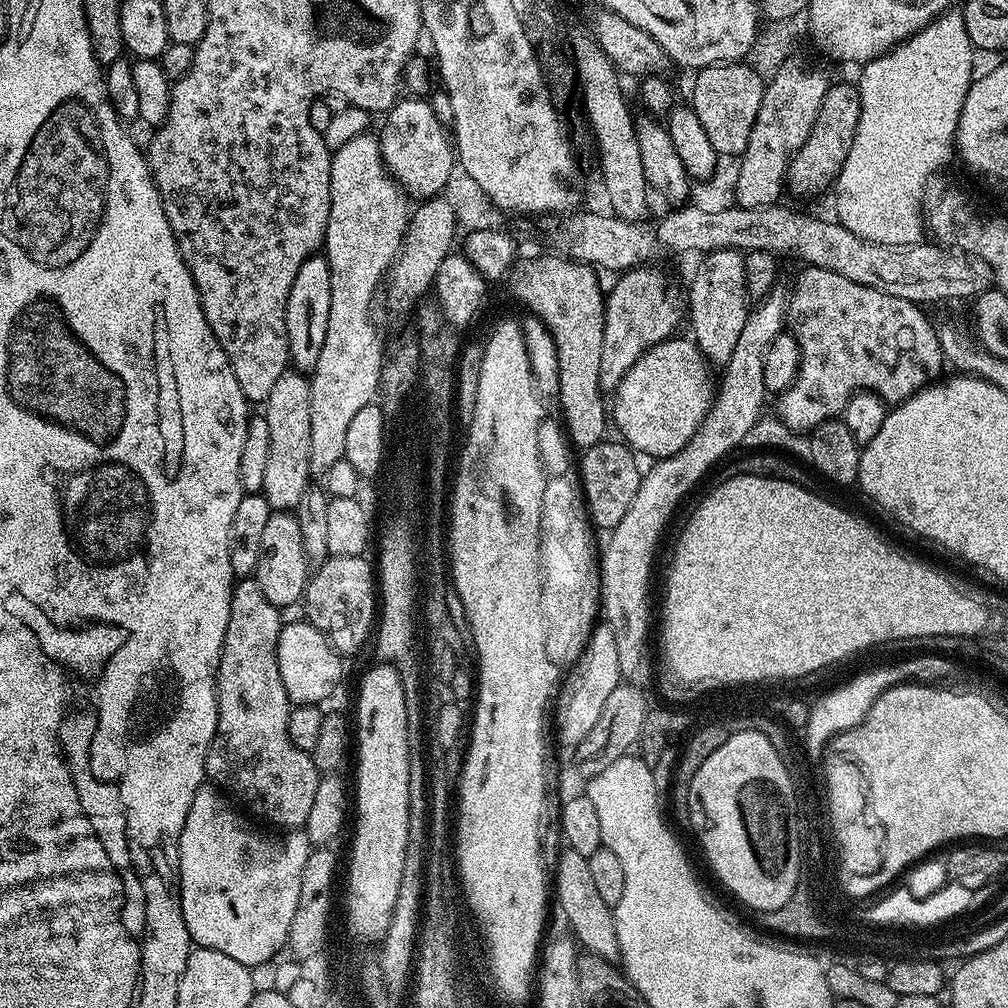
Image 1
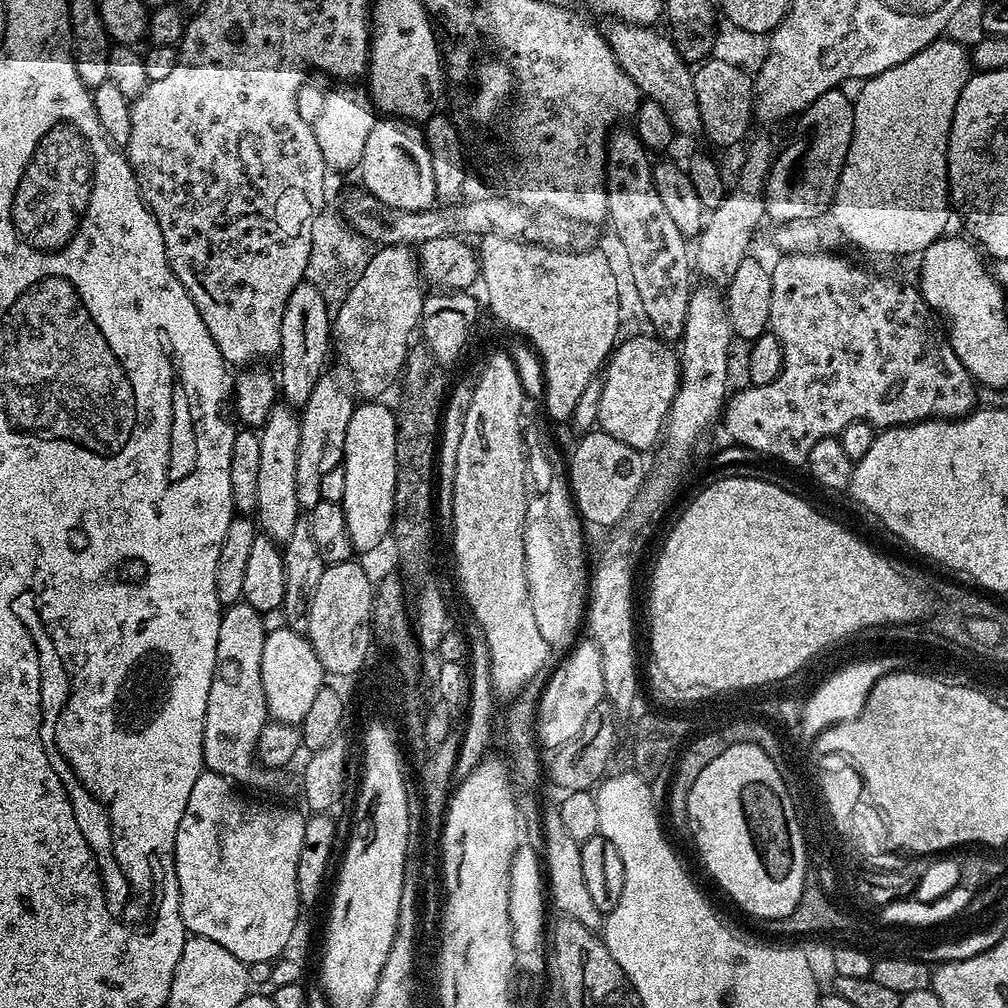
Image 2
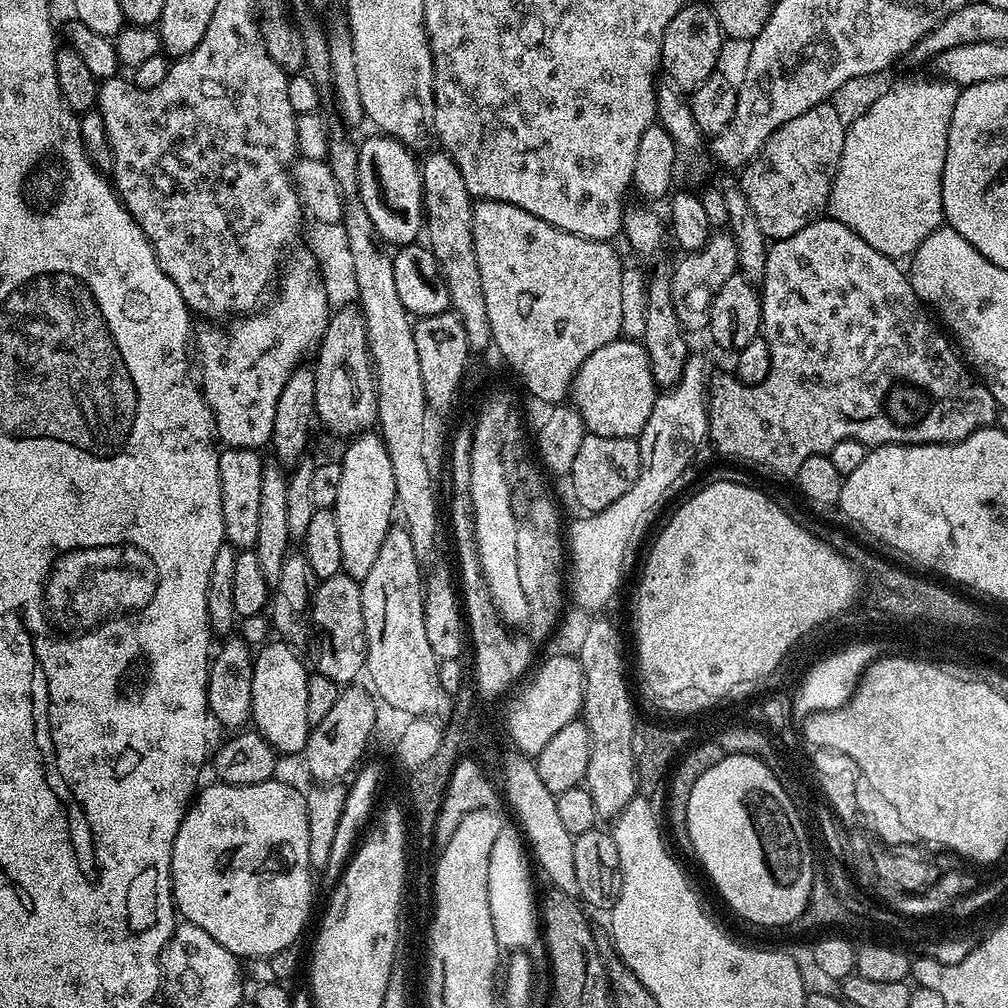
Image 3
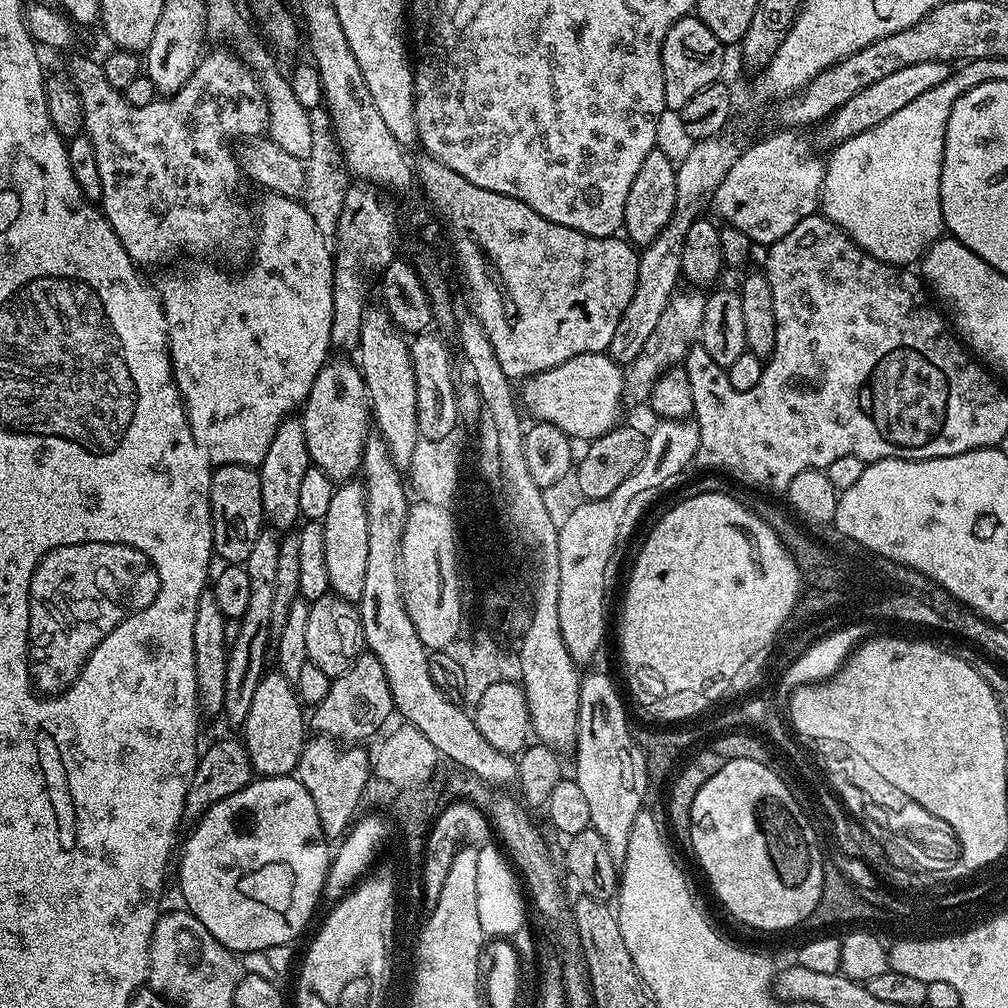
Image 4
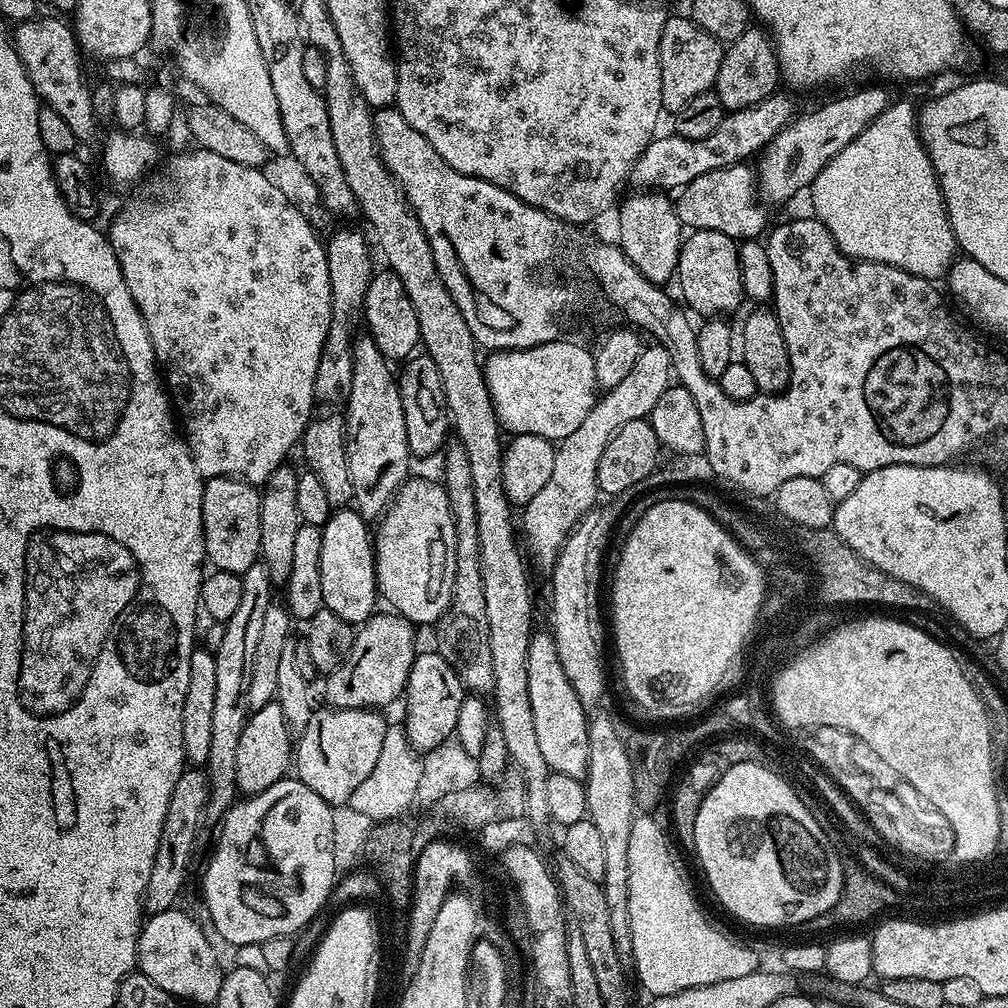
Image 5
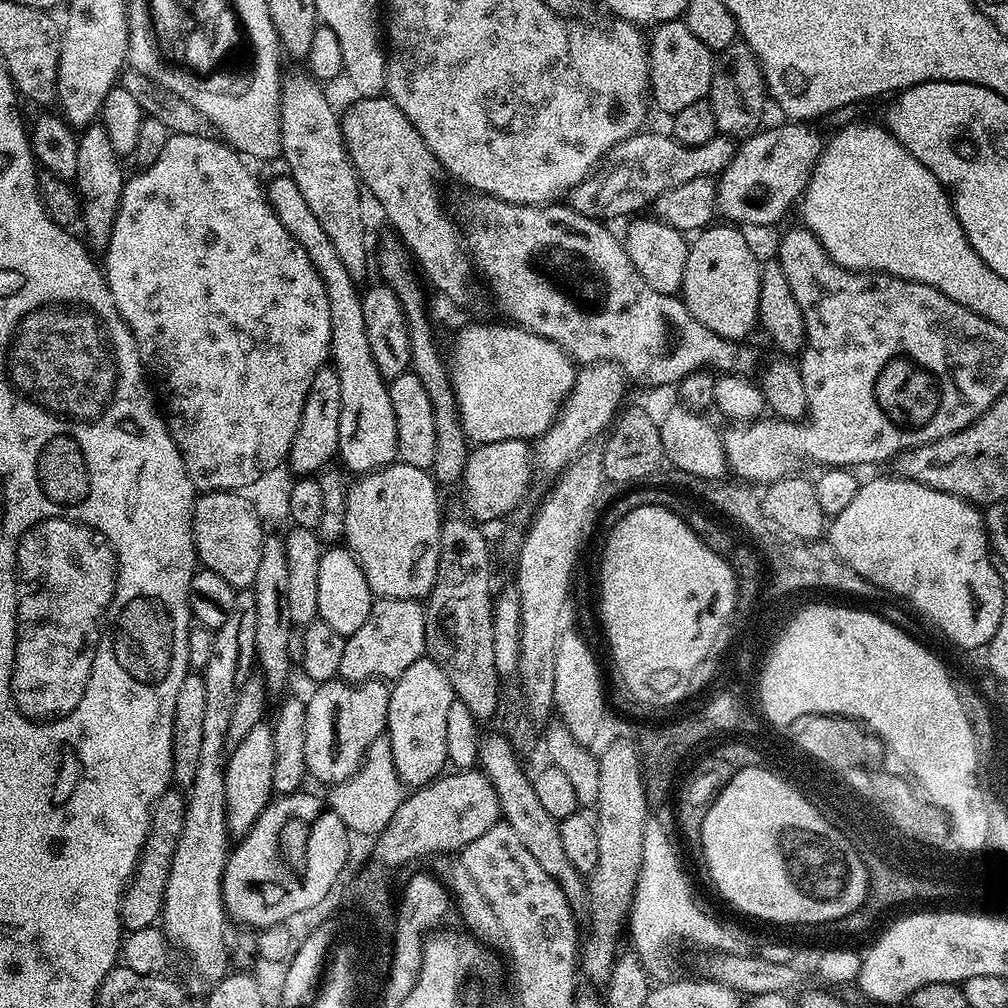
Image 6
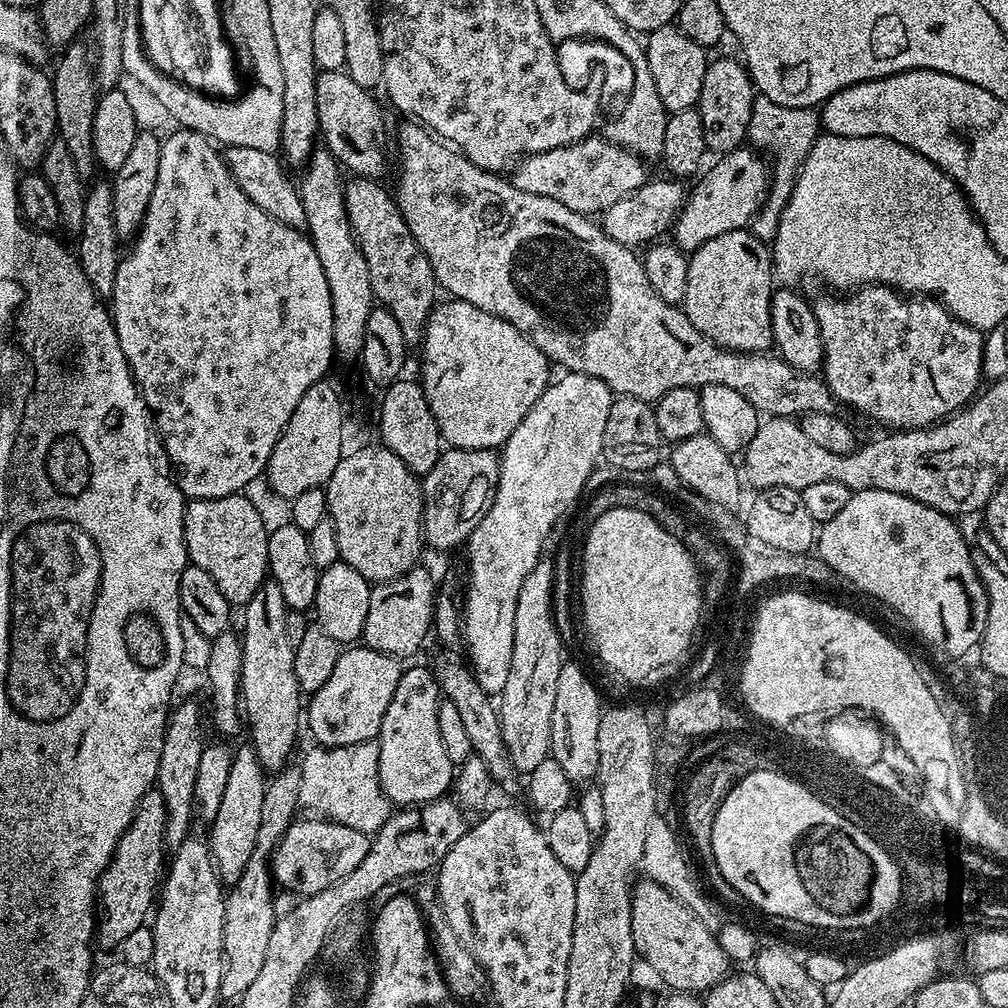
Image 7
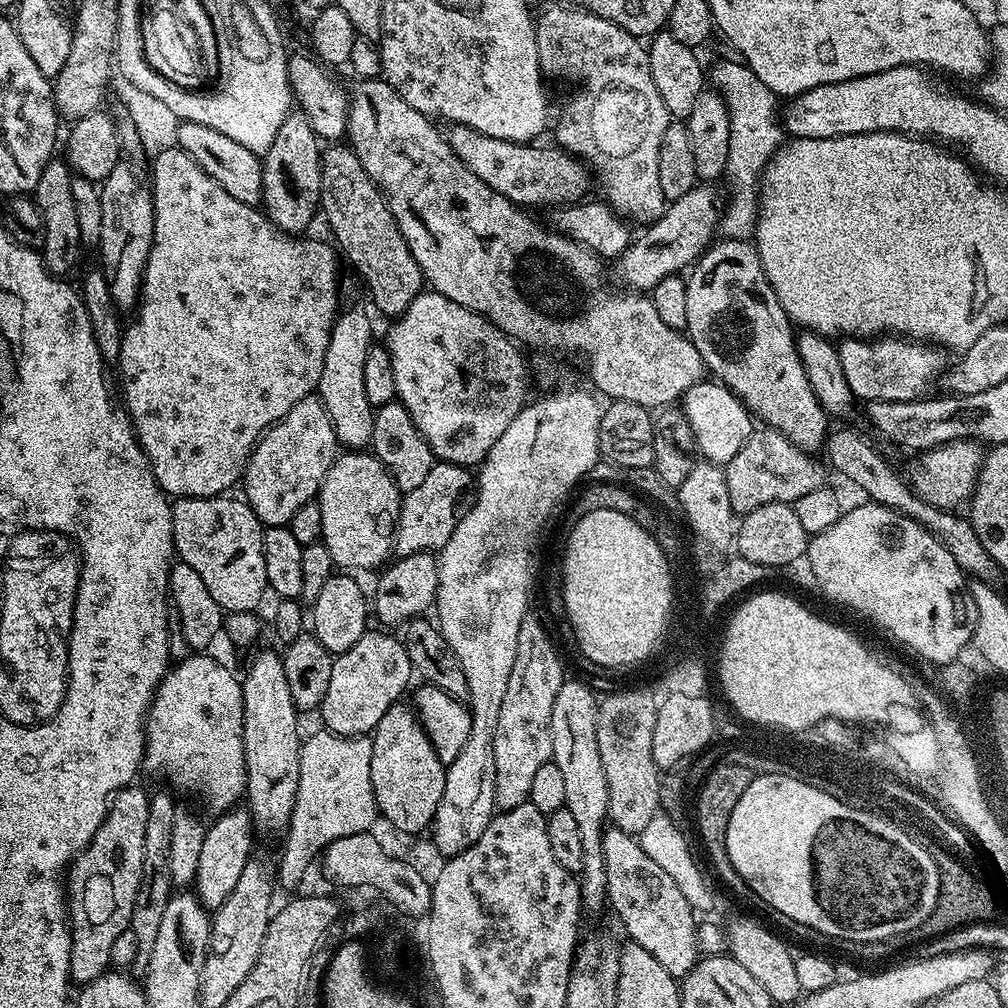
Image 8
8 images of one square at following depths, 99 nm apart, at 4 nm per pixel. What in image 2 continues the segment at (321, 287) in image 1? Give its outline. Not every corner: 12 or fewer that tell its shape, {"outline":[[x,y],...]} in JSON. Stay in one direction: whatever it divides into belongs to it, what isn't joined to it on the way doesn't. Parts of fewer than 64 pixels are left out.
{"outline":[[316,285],[290,294],[278,392],[303,409],[330,356],[330,309]]}

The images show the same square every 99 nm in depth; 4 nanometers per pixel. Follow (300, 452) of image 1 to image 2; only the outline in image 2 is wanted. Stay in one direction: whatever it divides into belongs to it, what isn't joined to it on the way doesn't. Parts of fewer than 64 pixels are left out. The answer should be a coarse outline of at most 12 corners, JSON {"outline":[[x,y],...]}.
{"outline":[[277,402],[259,429],[263,535],[282,546],[302,518],[300,418]]}

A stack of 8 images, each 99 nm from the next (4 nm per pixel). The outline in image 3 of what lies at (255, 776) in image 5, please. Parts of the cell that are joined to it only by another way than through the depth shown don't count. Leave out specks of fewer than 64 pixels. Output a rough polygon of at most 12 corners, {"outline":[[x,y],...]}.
{"outline":[[295,647],[252,662],[255,731],[277,753],[303,753],[304,669]]}

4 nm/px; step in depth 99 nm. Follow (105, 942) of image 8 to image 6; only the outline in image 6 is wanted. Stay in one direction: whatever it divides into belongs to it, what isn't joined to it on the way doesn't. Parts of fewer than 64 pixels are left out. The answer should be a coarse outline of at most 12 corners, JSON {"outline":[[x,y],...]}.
{"outline":[[169,786],[152,805],[136,875],[120,902],[128,932],[163,917],[166,880],[186,818]]}

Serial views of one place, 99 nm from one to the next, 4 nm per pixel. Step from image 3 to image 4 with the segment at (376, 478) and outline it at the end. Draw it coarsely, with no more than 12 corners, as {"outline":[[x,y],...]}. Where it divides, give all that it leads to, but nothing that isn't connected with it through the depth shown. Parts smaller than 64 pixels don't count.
{"outline":[[337,487],[322,521],[330,589],[359,601],[366,583],[366,498]]}

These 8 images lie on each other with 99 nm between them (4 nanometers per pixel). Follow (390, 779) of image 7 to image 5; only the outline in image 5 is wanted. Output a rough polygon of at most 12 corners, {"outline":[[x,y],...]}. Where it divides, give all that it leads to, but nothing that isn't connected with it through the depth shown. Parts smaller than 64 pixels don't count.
{"outline":[[421,651],[404,687],[402,727],[417,752],[455,733],[464,683]]}

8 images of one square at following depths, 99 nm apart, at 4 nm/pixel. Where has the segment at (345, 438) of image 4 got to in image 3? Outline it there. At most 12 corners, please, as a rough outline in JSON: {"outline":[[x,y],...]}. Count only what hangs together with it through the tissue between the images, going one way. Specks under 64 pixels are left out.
{"outline":[[359,307],[337,308],[314,353],[316,420],[355,437],[377,423]]}

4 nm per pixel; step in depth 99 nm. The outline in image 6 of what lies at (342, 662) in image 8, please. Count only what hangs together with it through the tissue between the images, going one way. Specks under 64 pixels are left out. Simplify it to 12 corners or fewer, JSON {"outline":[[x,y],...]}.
{"outline":[[327,680],[306,703],[306,766],[341,784],[388,727],[389,685]]}

